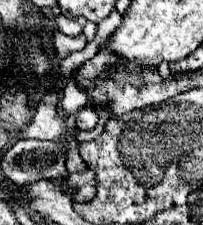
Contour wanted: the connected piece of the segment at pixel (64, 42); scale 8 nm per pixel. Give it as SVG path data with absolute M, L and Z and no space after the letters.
M53 31L53 45L55 45L57 55L59 55L61 59L65 59L69 53L81 51L81 49L87 45L87 41L85 41L85 35L83 35L83 33L77 35L77 37L67 37L67 35L63 35L61 31Z

